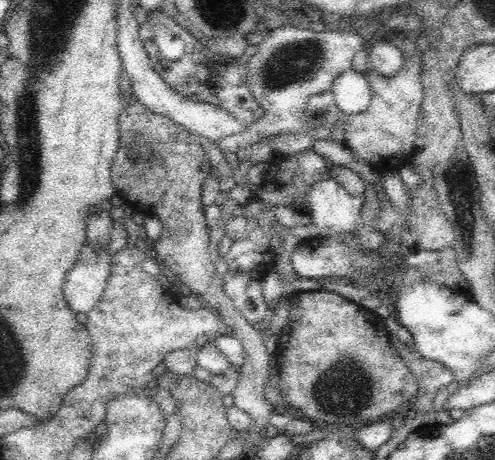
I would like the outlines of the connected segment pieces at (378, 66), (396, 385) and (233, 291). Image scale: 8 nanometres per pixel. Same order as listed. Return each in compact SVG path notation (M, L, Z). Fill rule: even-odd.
M388 41L372 44L372 50L368 52L368 65L382 77L392 77L404 64L407 52L396 44Z
M314 290L310 292L300 292L290 296L289 320L283 330L279 333L280 339L277 344L277 351L274 354L275 362L278 369L280 395L278 400L285 405L290 412L294 413L296 410L299 414L310 421L316 421L319 428L332 429L342 428L342 426L350 426L353 428L360 428L360 426L370 425L377 421L386 421L388 418L392 419L394 410L405 406L405 403L417 394L418 383L408 365L404 363L399 352L393 348L391 344L389 332L385 327L385 320L382 319L375 311L362 307L360 304L348 300L335 294L334 292L327 292L326 290Z
M230 270L223 280L226 295L247 322L253 324L264 320L271 305L266 303L262 295L261 280L254 279L248 273L234 273Z

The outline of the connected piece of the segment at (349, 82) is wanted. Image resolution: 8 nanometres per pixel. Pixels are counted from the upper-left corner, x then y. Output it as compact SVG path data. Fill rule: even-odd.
M352 68L334 79L331 91L338 109L346 115L366 110L372 96L366 73L359 74Z

